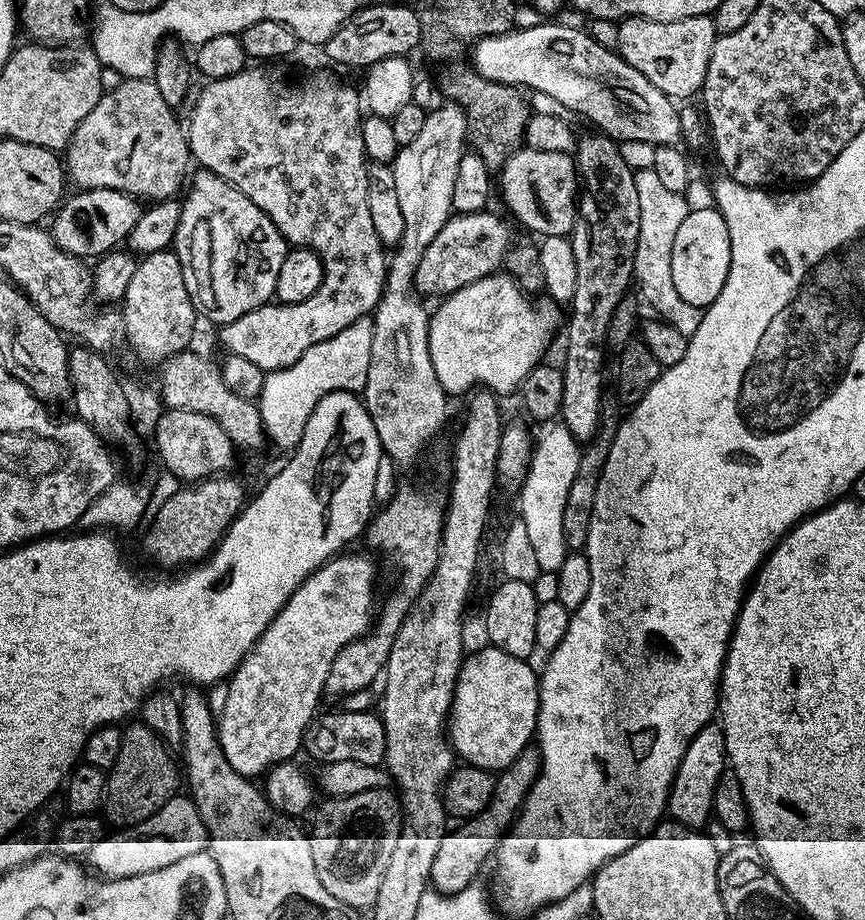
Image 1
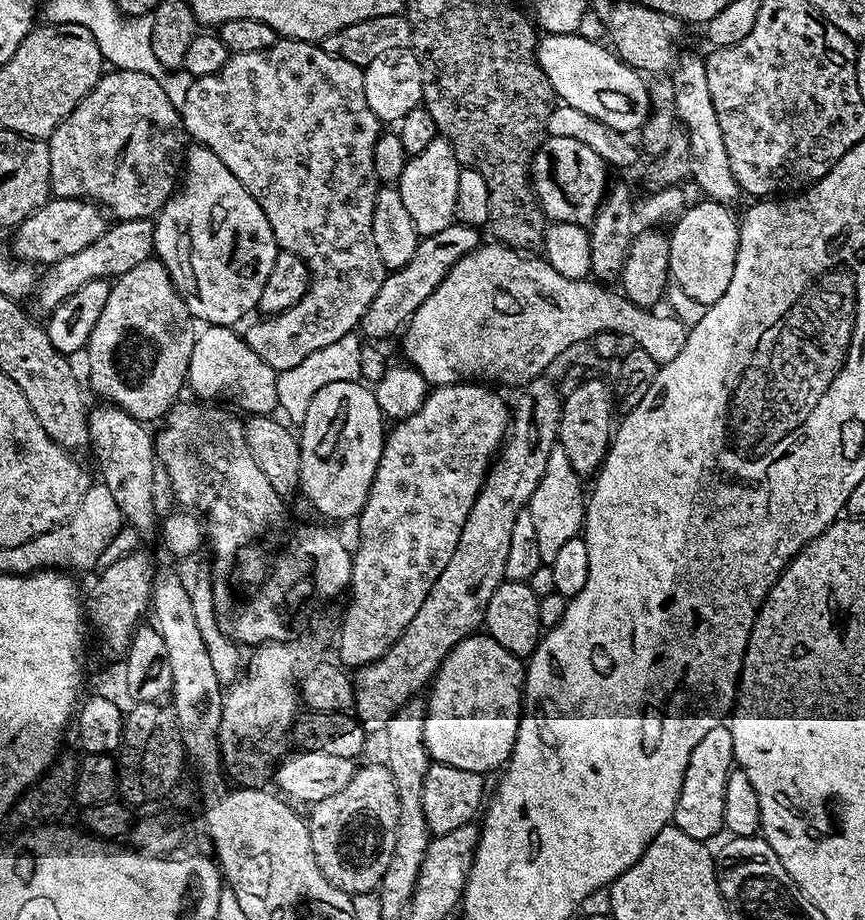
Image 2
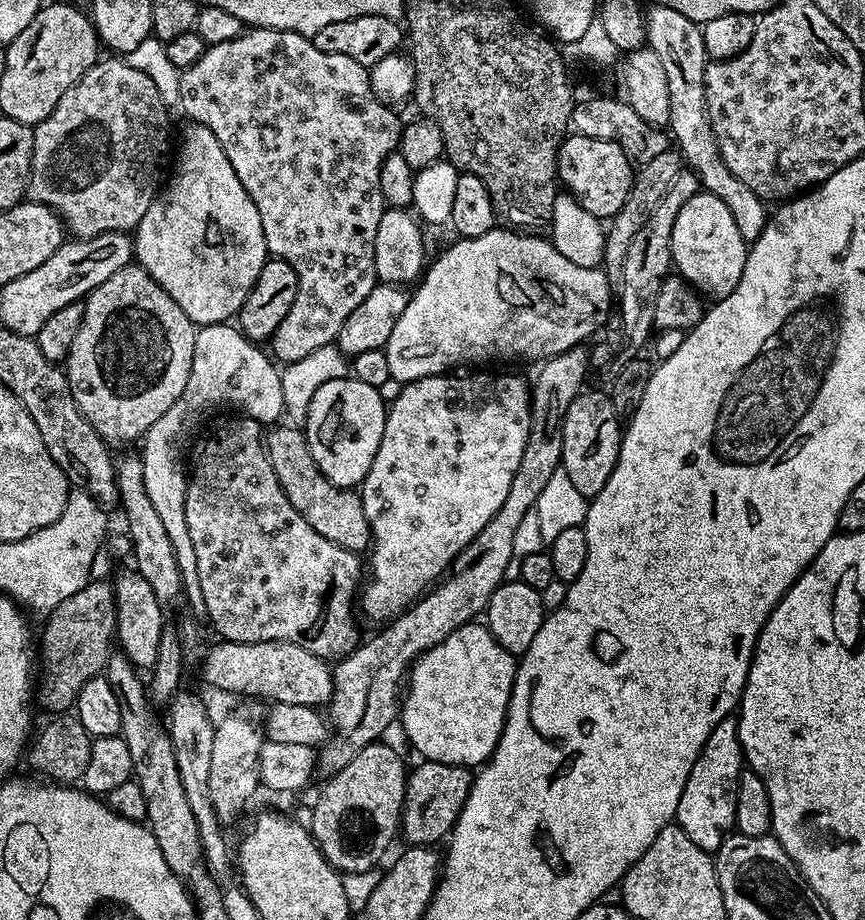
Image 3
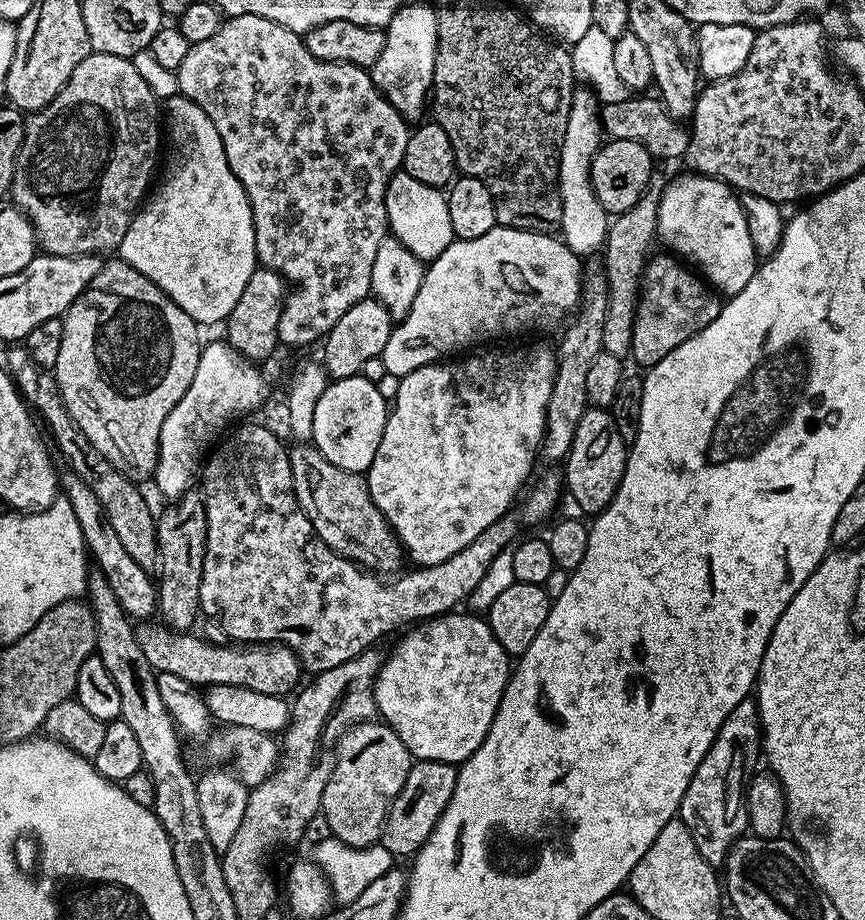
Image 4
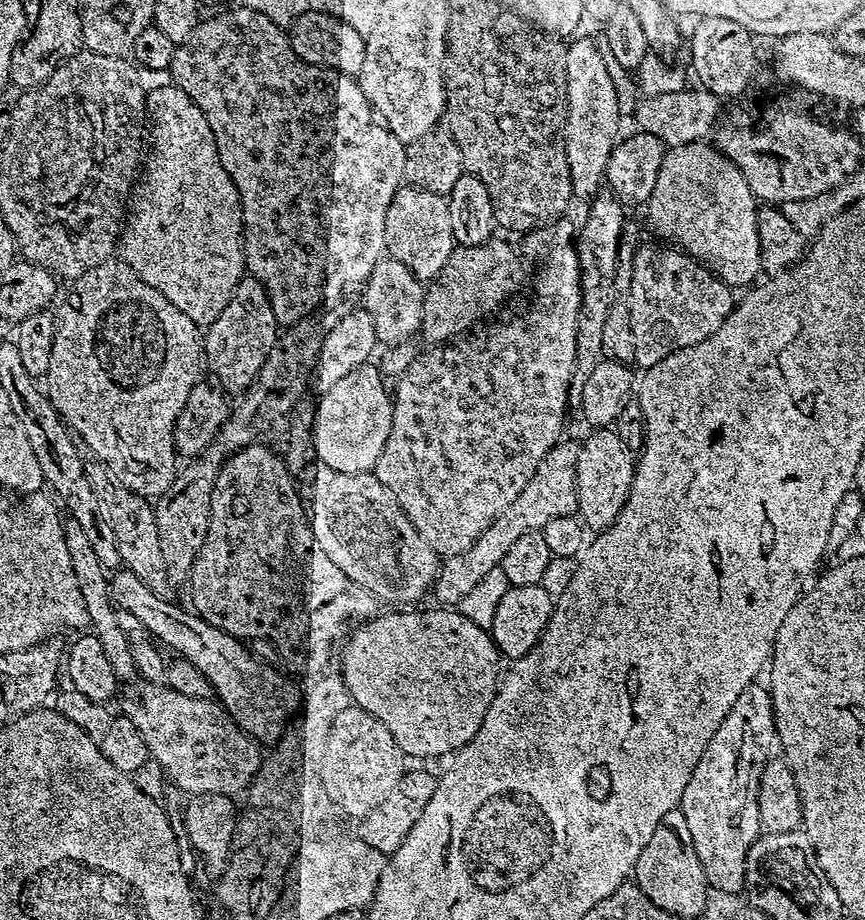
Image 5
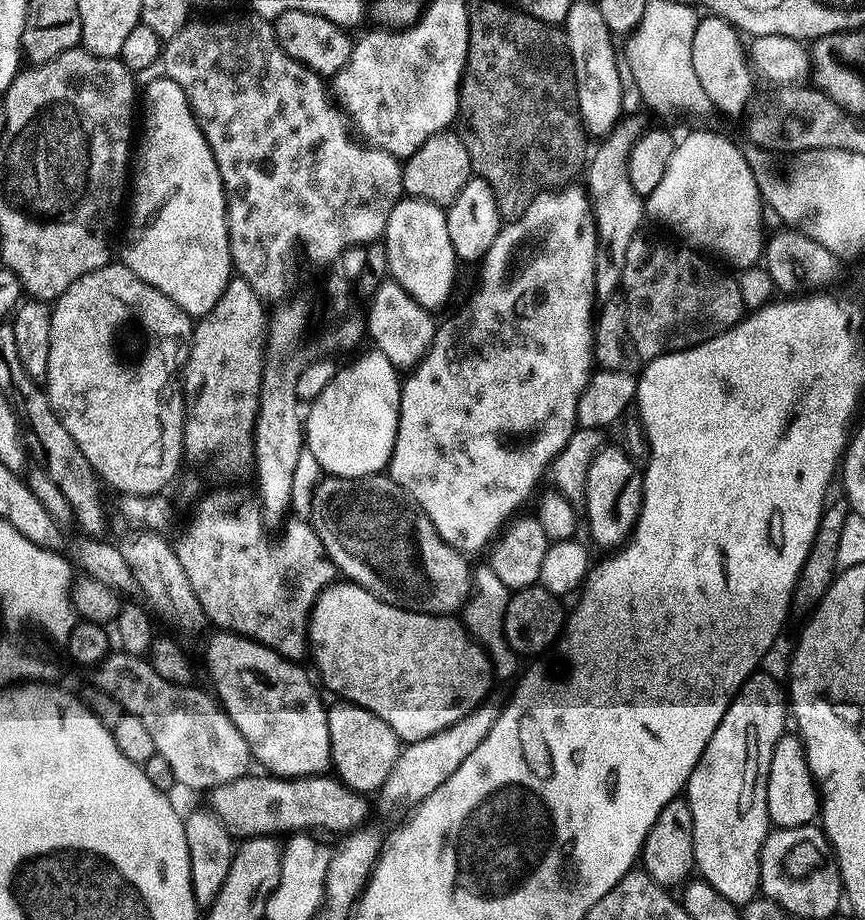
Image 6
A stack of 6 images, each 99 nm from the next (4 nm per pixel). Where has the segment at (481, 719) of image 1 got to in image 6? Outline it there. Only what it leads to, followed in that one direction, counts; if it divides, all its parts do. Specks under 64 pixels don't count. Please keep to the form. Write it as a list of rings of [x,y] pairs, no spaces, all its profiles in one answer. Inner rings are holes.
[[[333,582],[316,599],[316,604],[312,608],[312,616],[308,619],[308,647],[310,660],[316,663],[316,668],[320,671],[320,676],[330,691],[337,692],[340,695],[337,697],[343,698],[347,703],[362,706],[378,718],[382,718],[382,722],[386,722],[386,726],[390,726],[390,730],[394,730],[394,734],[404,742],[430,738],[432,734],[438,734],[442,730],[454,726],[454,722],[471,716],[479,704],[483,704],[485,700],[489,699],[491,692],[488,691],[492,688],[492,682],[494,683],[492,662],[489,660],[487,652],[459,619],[452,616],[431,616],[425,612],[411,612],[409,608],[399,608],[393,604],[387,604],[374,594],[370,594],[362,586],[351,582]]]

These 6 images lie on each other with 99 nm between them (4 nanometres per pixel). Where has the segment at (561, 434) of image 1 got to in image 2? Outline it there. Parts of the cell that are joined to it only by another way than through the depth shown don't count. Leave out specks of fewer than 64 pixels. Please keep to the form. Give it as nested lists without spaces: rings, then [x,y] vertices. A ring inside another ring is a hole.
[[[557,444],[550,452],[550,459],[546,462],[546,473],[543,474],[538,490],[531,496],[529,504],[539,554],[545,565],[550,566],[563,543],[579,535],[583,529],[586,494],[585,491],[582,492],[581,484],[582,478],[571,466],[564,448]]]

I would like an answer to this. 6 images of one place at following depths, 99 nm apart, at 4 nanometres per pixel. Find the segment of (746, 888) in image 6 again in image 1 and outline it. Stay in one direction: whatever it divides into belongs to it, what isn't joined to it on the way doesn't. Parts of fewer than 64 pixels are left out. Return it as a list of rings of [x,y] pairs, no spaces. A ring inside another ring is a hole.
[[[719,723],[707,724],[686,746],[686,754],[676,771],[672,787],[668,789],[667,815],[673,816],[677,825],[688,830],[700,830],[707,820],[713,819],[712,803],[718,778],[726,771],[726,753],[724,751],[724,730]]]

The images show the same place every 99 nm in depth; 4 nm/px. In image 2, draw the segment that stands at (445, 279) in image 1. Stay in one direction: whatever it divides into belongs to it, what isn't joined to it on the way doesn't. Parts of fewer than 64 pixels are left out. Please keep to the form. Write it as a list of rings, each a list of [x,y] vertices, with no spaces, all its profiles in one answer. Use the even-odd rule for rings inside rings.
[[[454,222],[446,226],[446,230],[438,230],[438,234],[430,234],[421,239],[414,250],[414,258],[406,262],[406,266],[389,271],[384,277],[382,286],[378,286],[378,294],[374,294],[374,302],[366,310],[358,325],[359,331],[372,340],[384,340],[401,331],[412,319],[412,315],[422,306],[430,294],[446,278],[446,274],[454,264],[457,264],[467,252],[472,252],[481,243],[481,233],[477,229],[469,228],[466,224]]]

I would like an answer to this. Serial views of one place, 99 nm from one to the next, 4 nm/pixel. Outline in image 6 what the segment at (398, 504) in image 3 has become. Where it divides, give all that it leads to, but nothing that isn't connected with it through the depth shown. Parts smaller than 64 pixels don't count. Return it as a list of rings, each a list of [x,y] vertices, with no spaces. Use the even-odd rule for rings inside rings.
[[[565,186],[555,190],[539,192],[526,206],[517,220],[507,221],[494,238],[490,250],[479,261],[480,281],[464,304],[448,321],[441,323],[434,334],[434,342],[419,364],[403,377],[400,390],[400,421],[392,457],[388,460],[387,475],[410,496],[434,522],[434,530],[450,546],[460,552],[473,554],[479,548],[487,549],[497,539],[498,533],[513,519],[516,507],[537,491],[536,483],[545,479],[554,457],[566,446],[576,431],[578,398],[594,371],[592,355],[592,329],[594,327],[594,305],[597,303],[594,290],[594,258],[596,257],[596,223],[592,219],[592,206],[583,187]]]

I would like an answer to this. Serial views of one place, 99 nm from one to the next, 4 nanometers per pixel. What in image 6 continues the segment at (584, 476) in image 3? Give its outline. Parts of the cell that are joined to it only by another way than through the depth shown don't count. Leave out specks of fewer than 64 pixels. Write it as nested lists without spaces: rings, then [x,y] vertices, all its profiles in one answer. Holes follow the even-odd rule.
[[[605,446],[590,462],[584,491],[583,515],[588,515],[588,532],[604,550],[615,550],[631,536],[640,518],[640,503],[644,497],[644,482],[637,461],[631,460],[623,447]]]

